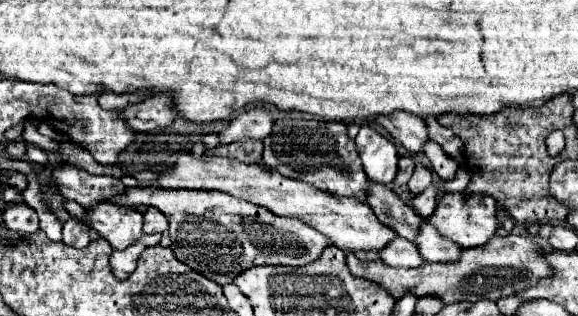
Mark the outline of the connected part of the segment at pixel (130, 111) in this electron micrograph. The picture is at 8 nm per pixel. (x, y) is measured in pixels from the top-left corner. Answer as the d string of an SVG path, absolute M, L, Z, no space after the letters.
M158 94L146 102L128 104L124 108L124 118L134 132L152 132L174 124L178 112L172 110L172 98L168 98L168 94Z

